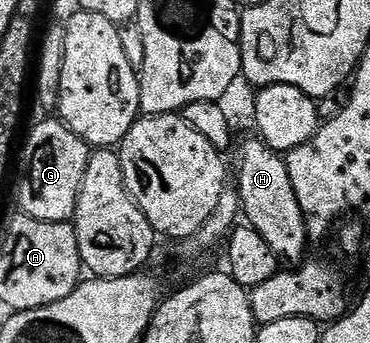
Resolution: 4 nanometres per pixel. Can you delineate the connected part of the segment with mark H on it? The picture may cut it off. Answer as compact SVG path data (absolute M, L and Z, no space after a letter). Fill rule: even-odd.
M260 138L249 139L237 151L237 184L235 184L237 198L241 201L241 209L248 226L257 230L259 237L271 245L271 253L275 253L278 264L297 265L302 262L301 254L305 251L307 236L305 233L305 218L299 209L299 201L295 201L295 189L291 189L291 177L287 173L284 158L273 151Z

